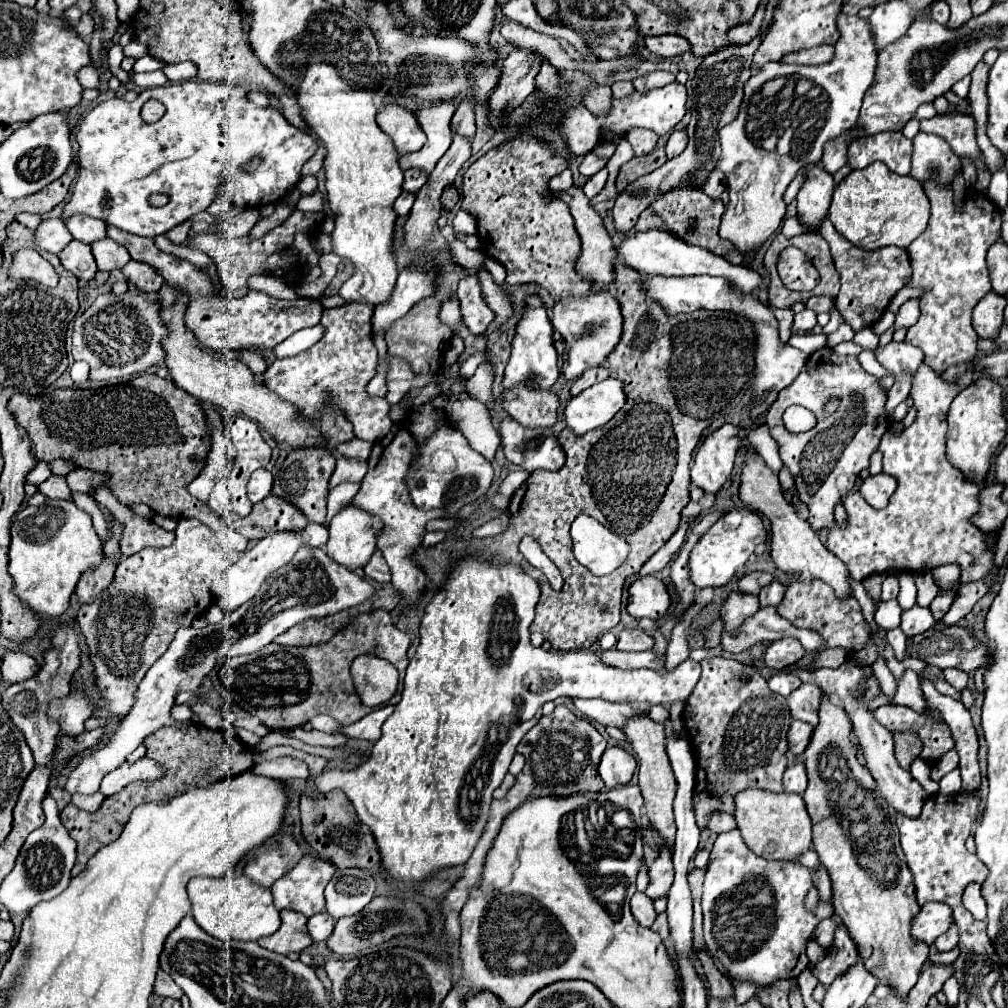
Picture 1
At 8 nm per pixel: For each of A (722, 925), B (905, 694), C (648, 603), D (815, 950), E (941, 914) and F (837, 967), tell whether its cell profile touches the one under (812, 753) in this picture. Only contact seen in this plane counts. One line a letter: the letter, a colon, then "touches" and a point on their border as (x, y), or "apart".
A: touches (833, 907)
B: apart
C: apart
D: apart
E: touches (913, 935)
F: touches (851, 937)

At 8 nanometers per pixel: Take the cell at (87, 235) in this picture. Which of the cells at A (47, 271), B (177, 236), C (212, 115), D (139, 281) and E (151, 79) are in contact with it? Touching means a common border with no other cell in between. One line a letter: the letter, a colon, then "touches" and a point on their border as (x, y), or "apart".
A: apart
B: apart
C: touches (87, 215)
D: apart
E: apart

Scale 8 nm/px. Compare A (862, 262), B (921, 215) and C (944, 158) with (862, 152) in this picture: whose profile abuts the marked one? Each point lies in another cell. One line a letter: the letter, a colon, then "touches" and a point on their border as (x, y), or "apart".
A: apart
B: touches (885, 165)
C: touches (910, 156)

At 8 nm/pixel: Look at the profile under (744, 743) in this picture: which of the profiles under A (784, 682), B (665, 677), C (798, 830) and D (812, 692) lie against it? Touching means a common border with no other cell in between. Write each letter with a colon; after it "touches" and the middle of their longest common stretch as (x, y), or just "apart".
A: touches (772, 691)
B: touches (696, 683)
C: touches (748, 789)
D: touches (788, 708)

